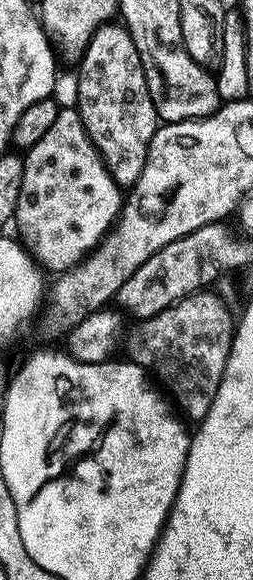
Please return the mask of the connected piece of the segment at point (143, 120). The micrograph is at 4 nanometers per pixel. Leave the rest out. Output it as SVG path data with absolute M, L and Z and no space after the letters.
M110 20L97 28L80 58L81 75L77 78L75 108L81 113L89 138L101 153L109 175L116 180L118 186L132 188L143 172L143 164L147 164L147 152L151 148L151 140L159 125L155 104L147 88L147 76L143 72L143 60L139 56L139 48L135 48L135 40L131 40L131 32L127 27Z

